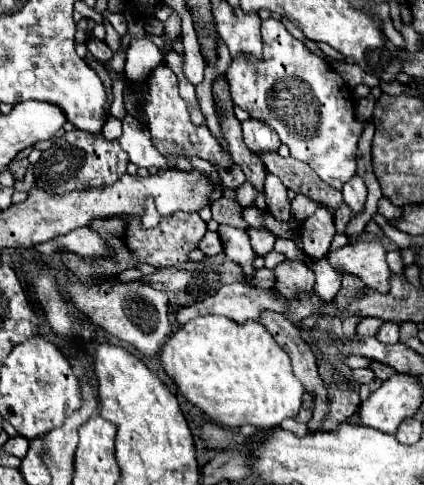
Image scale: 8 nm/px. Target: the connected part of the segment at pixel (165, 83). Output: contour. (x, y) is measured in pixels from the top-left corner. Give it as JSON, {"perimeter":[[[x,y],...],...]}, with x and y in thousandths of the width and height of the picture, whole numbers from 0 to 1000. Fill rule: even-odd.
{"perimeter":[[[377,136],[377,140],[368,140],[358,148],[354,169],[349,169],[349,194],[354,194],[354,206],[330,214],[325,223],[349,243],[349,264],[358,272],[358,293],[373,305],[373,313],[396,330],[396,346],[401,351],[415,346],[415,330],[425,322],[434,322],[439,330],[467,322],[467,326],[491,330],[505,342],[519,342],[528,351],[552,342],[542,313],[519,301],[514,285],[495,272],[495,264],[486,256],[462,260],[448,247],[443,210],[425,198],[425,190],[420,190],[420,161],[415,161],[415,153],[396,136]]]}

